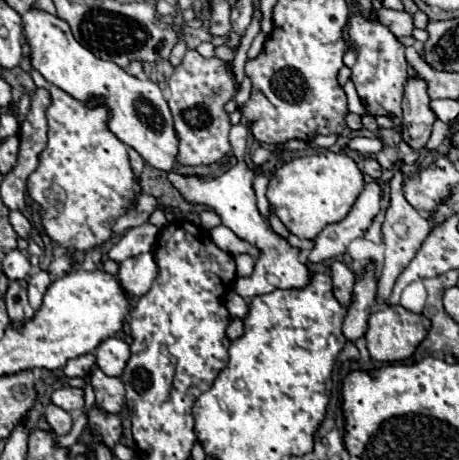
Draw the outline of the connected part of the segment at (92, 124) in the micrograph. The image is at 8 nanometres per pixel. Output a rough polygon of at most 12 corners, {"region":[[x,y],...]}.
{"region":[[51,92],[29,176],[45,232],[83,262],[139,194],[109,110]]}

